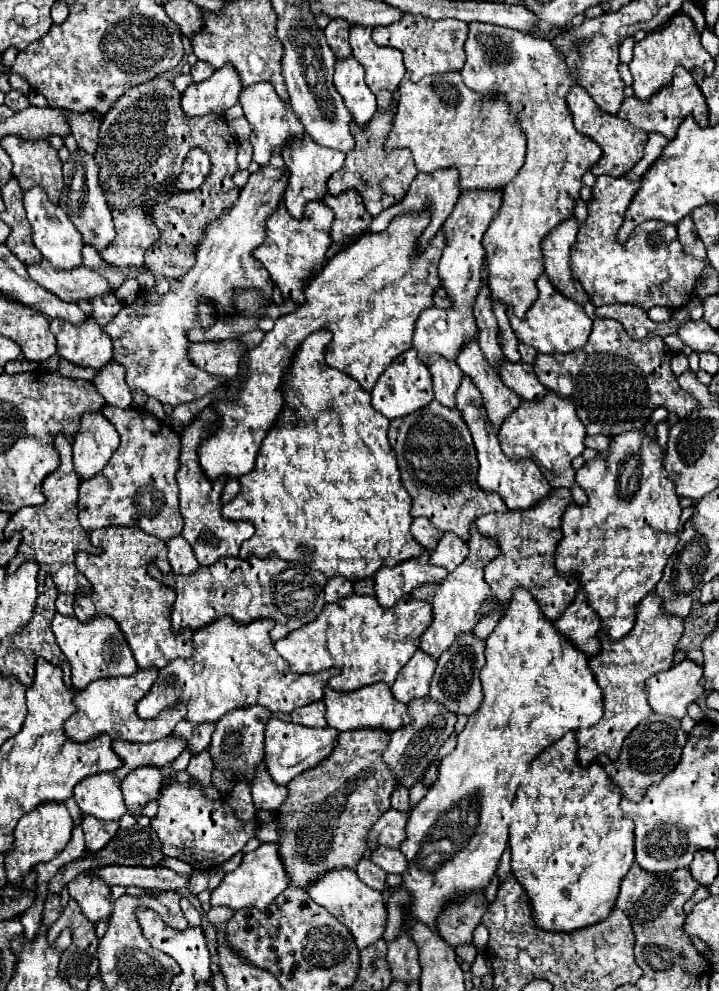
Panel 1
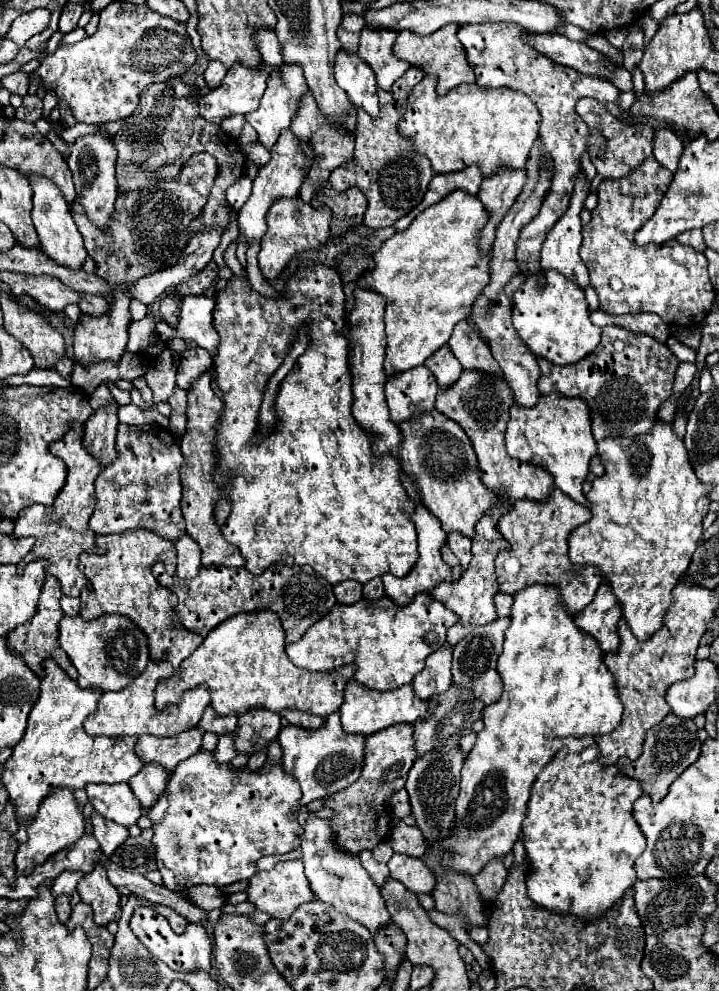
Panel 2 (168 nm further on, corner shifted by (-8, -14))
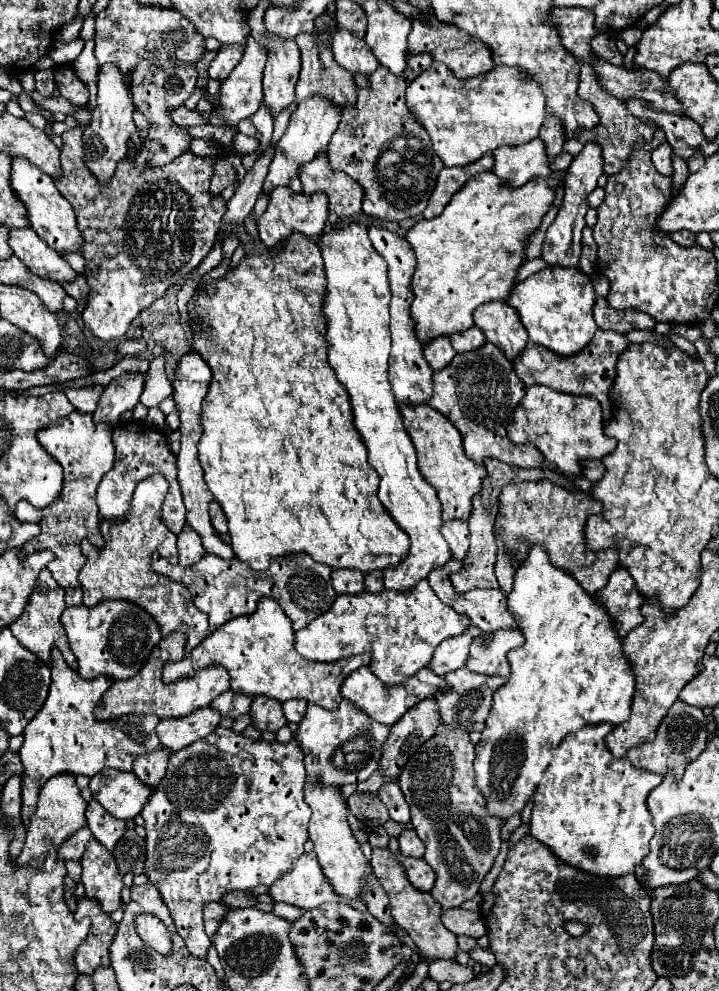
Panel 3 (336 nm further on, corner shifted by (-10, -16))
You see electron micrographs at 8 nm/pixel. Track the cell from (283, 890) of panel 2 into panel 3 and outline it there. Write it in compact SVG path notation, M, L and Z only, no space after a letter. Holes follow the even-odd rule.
M314 852L302 854L294 862L294 868L290 872L286 872L286 876L282 876L282 880L276 880L270 886L268 894L274 904L286 902L286 904L298 906L302 910L316 908L324 902L348 902L348 904L356 906L358 910L364 910L364 906L360 902L356 904L356 902L350 902L350 900L334 894L334 890L330 888L328 880L324 878L324 874L318 866Z

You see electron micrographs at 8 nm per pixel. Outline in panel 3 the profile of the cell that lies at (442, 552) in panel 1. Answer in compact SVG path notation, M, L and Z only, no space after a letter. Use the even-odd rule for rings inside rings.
M460 520L444 522L440 532L442 532L444 540L450 544L452 556L458 560L464 560L466 552L468 552L468 524L460 522Z

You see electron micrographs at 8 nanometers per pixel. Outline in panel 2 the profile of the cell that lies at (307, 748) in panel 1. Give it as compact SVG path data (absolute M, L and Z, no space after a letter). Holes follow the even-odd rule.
M332 712L328 718L324 718L322 726L316 730L288 724L286 728L282 728L278 742L282 746L284 768L288 768L288 772L292 772L292 776L302 786L302 794L304 794L302 806L310 804L312 800L326 798L334 792L348 788L362 774L366 736L364 734L346 734L340 726L340 712Z

